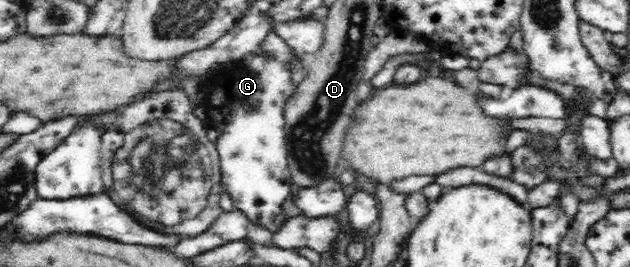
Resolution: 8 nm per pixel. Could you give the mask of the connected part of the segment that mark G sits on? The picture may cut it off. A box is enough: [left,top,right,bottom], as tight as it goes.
[200,31,297,233]

